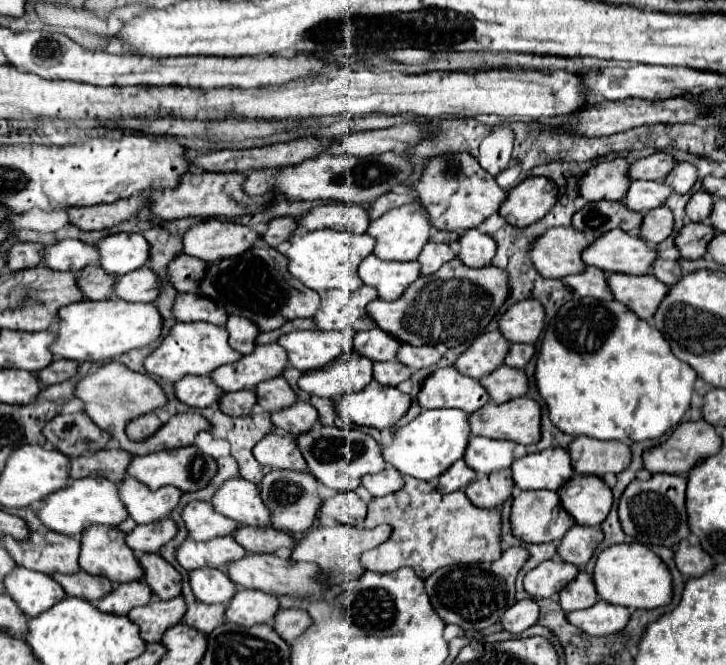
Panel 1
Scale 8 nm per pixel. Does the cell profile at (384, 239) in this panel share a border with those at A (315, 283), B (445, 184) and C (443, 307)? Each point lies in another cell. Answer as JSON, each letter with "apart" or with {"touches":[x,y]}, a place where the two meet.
{"A":{"touches":[375,240]},"B":{"touches":[428,214]},"C":"apart"}

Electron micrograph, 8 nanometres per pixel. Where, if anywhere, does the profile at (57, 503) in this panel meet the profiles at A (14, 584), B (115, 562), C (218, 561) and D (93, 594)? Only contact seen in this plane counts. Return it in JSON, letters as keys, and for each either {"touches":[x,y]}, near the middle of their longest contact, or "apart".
{"A":"apart","B":{"touches":[97,524]},"C":"apart","D":"apart"}

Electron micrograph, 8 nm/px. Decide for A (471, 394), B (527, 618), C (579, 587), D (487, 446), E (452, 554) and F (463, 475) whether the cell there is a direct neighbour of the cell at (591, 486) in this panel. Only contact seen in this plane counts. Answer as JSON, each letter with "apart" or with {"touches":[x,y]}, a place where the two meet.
{"A":"apart","B":"apart","C":"apart","D":"apart","E":"apart","F":"apart"}

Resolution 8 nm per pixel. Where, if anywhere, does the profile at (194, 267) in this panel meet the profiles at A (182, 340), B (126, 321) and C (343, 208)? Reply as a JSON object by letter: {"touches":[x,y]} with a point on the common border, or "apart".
{"A":"apart","B":"apart","C":"apart"}

